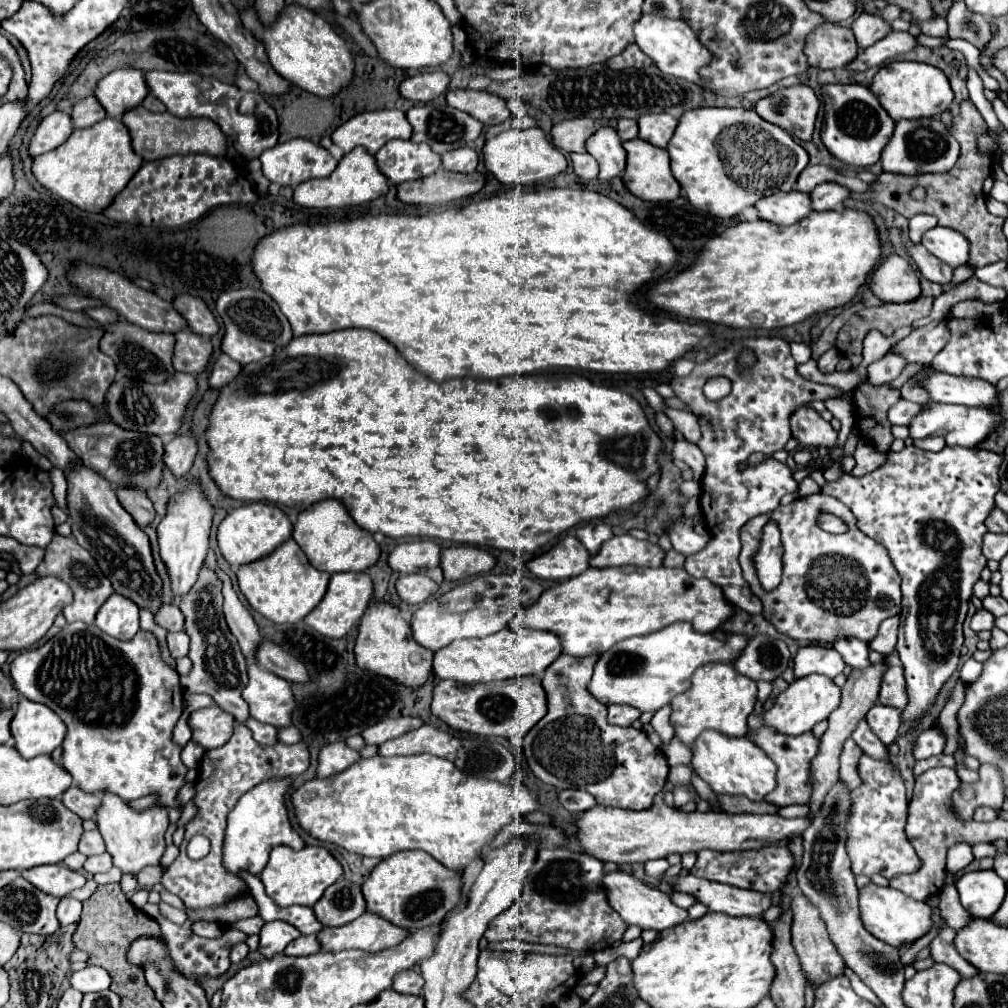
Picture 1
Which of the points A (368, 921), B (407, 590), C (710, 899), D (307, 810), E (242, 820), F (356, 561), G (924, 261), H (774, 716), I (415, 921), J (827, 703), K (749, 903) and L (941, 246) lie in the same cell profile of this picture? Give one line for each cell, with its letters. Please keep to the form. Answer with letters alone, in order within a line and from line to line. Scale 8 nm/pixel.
A
B
C K
D
E
F
G
H J
I
L

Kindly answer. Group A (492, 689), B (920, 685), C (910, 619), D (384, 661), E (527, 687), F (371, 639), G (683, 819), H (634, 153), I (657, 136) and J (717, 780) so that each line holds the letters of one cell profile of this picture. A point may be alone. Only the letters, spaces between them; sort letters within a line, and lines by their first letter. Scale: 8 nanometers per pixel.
A E
B C
D F
G
H
I
J

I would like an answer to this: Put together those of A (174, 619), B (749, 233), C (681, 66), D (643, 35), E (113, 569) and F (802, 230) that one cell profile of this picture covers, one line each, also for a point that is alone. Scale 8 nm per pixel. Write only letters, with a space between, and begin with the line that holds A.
A
B F
C D
E

